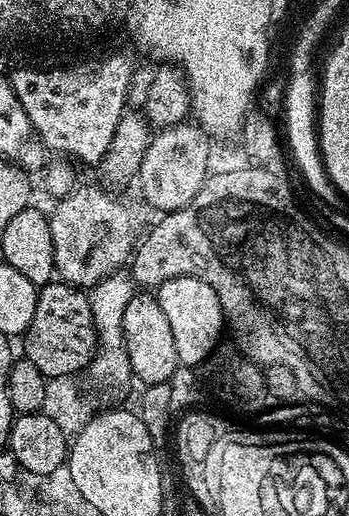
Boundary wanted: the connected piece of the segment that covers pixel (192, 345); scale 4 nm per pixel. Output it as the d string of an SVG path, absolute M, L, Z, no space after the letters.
M182 275L162 283L157 289L157 298L169 321L173 346L177 349L180 364L192 369L206 364L216 350L214 347L219 343L219 334L225 331L223 310L221 301L217 301L217 293L213 293L213 289L195 275Z

